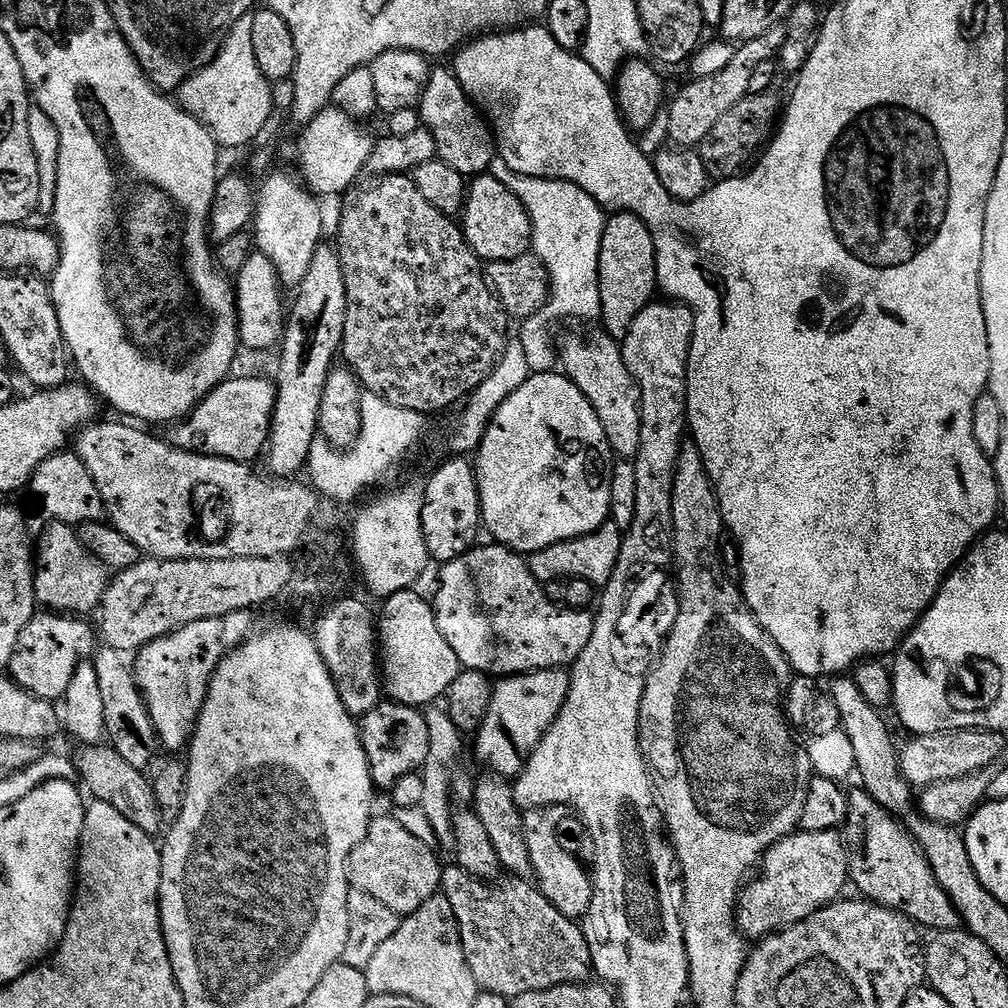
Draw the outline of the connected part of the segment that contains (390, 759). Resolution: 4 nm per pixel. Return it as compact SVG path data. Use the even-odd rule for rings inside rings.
M381 702L374 710L370 710L362 717L359 725L360 741L368 759L368 766L372 770L372 780L377 789L391 789L405 777L419 773L426 760L428 752L428 721L420 708L411 708L408 704L395 702Z

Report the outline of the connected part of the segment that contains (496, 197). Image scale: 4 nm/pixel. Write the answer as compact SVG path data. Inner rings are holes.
M480 174L467 185L462 213L462 231L468 247L481 261L513 260L529 255L532 247L532 218L520 199L506 187L503 179Z

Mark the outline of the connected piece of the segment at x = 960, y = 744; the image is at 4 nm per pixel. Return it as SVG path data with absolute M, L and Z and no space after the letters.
M967 728L961 732L939 732L929 736L913 735L912 741L898 752L898 771L909 785L917 784L923 790L931 784L946 782L954 778L966 778L984 768L993 767L1004 744L995 732Z

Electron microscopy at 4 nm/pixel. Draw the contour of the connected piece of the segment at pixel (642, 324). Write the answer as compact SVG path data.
M668 302L672 304L649 303L641 309L628 331L622 337L624 353L622 359L628 372L641 388L640 398L648 396L648 404L652 404L652 412L660 408L660 404L668 404L668 408L676 408L676 364L688 363L688 348L692 344L692 329L694 317L691 308L680 302Z

